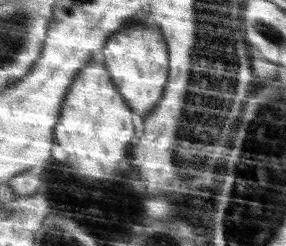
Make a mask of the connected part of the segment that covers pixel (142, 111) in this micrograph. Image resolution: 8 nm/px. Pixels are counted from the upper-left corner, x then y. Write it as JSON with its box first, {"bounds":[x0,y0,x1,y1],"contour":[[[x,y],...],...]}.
{"bounds":[99,26,171,118],"contour":[[[133,26],[133,28],[123,28],[119,32],[113,33],[105,48],[99,53],[101,62],[112,77],[112,82],[120,91],[124,102],[133,112],[143,118],[149,115],[153,108],[164,96],[167,87],[167,74],[171,68],[167,68],[167,46],[161,40],[161,34],[154,28],[143,28],[143,26]]]}

